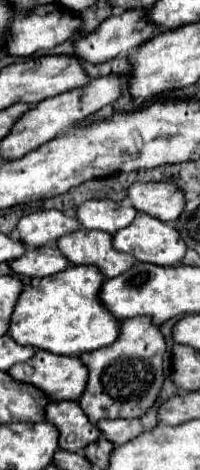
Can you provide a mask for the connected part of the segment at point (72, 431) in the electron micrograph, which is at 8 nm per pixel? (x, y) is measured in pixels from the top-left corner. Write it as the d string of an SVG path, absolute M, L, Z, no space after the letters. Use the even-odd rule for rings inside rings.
M63 400L47 404L47 420L59 430L59 448L69 452L83 452L85 446L101 436L101 430L89 422L79 402Z

